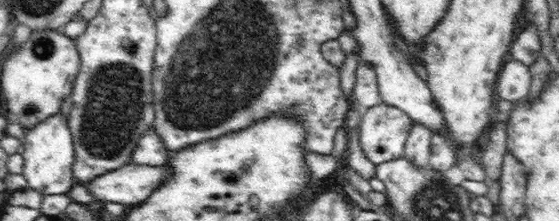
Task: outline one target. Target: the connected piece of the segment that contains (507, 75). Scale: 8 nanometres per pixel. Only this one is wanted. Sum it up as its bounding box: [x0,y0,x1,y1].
[496,59,532,102]

